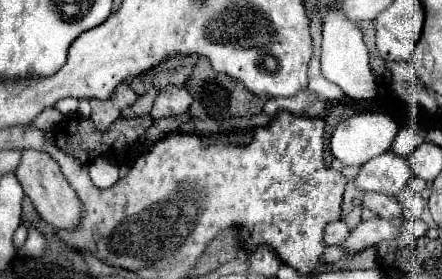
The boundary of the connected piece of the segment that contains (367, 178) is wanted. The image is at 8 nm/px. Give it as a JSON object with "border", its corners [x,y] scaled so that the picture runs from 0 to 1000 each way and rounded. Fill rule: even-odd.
{"border":[[[873,545],[819,595],[805,638],[805,667],[824,688],[860,688],[873,703],[896,703],[900,688],[923,674],[932,631],[937,624],[923,595],[923,566],[900,559],[891,545]]]}

